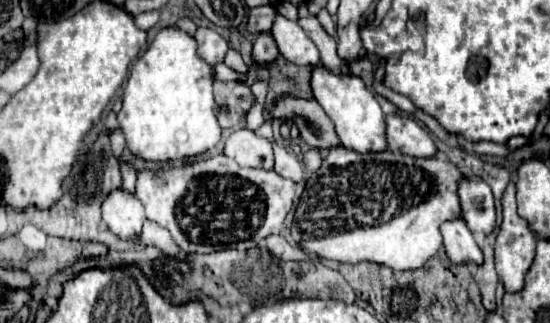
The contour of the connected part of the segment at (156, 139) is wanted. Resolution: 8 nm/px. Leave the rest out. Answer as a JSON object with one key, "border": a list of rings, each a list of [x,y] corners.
{"border":[[[176,26],[162,28],[146,52],[132,64],[130,78],[122,96],[122,110],[118,112],[120,128],[126,136],[126,146],[142,156],[144,160],[160,162],[172,158],[188,158],[214,148],[220,142],[222,128],[216,120],[216,102],[214,102],[214,68],[198,56],[198,42]]]}

